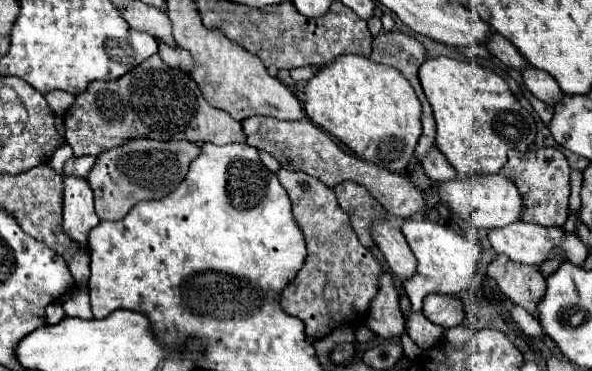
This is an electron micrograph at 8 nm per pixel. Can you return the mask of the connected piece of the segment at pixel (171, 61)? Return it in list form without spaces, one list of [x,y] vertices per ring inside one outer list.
[[[159,42],[159,56],[165,60],[165,64],[169,64],[171,68],[179,68],[183,72],[191,72],[193,68],[193,58],[189,56],[189,52],[185,52],[183,48],[171,48],[167,44]]]

